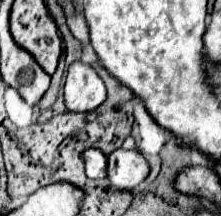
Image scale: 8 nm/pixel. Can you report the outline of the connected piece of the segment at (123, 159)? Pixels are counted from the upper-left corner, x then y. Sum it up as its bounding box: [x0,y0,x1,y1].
[108,149,148,191]

